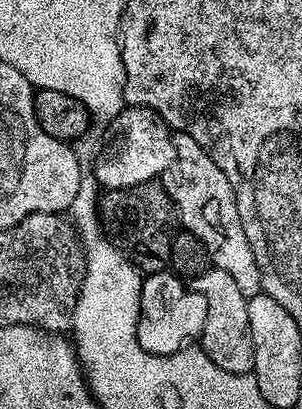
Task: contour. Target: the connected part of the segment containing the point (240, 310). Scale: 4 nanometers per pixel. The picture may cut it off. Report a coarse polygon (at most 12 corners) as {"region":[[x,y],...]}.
{"region":[[227,270],[191,284],[205,299],[200,348],[228,372],[253,371],[247,297]]}

